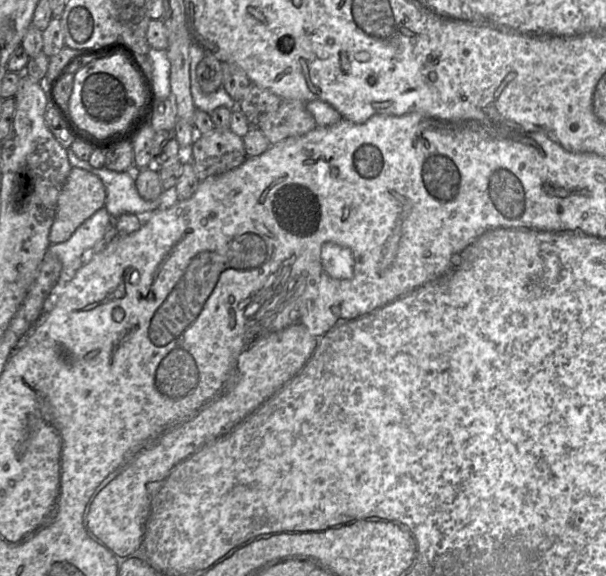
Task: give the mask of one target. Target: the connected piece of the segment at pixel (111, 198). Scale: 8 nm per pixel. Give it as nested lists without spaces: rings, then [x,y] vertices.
[[[105,167],[87,170],[97,175],[103,182],[106,190],[104,207],[110,216],[119,217],[125,213],[150,216],[159,206],[160,200],[147,201],[141,198],[135,185],[133,173],[115,172]]]

